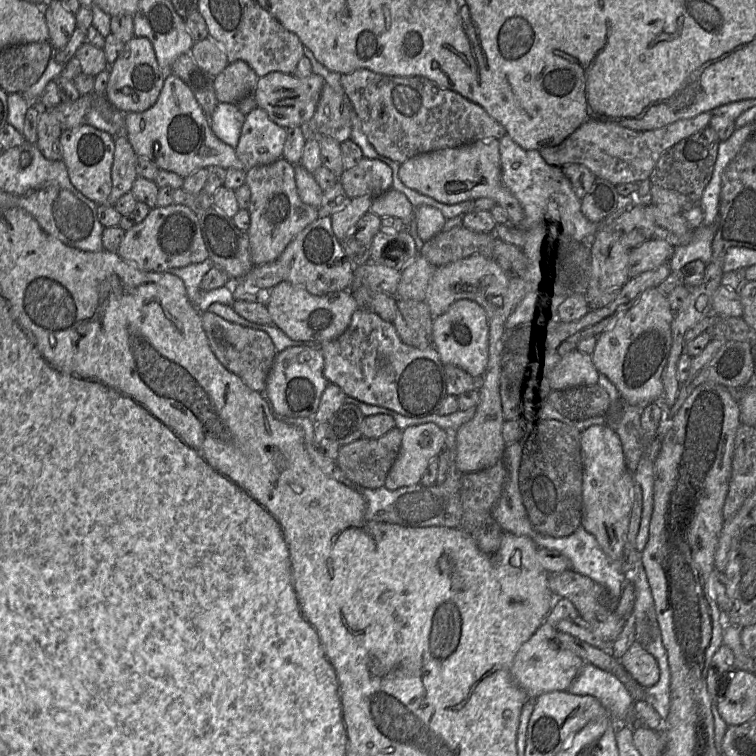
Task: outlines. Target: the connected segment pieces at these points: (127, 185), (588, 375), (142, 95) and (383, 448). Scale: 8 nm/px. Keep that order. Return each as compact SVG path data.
M115 136L115 152L111 170L112 189L103 204L114 206L123 194L131 191L138 177L137 157L127 137Z
M578 349L567 353L549 375L553 390L598 383L600 372L593 363L592 355Z
M147 37L131 38L109 67L109 79L105 91L108 101L122 112L141 112L158 99L166 74L159 67L151 41Z
M394 427L376 439L359 438L339 447L336 464L352 482L368 489L384 486L395 462L403 431Z

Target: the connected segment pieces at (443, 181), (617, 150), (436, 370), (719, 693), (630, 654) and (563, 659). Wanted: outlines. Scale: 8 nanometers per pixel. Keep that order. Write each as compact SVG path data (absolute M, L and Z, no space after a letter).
M484 139L455 148L445 148L419 154L400 164L398 176L406 187L425 196L429 196L440 203L453 205L486 197L493 199L495 205L502 207L506 211L508 224L511 226L519 227L524 219L523 208L502 182L498 139Z
M704 112L696 117L678 120L662 128L648 131L637 131L616 123L590 120L582 124L559 145L542 148L539 150L539 153L546 163L552 166L562 167L567 164L583 164L592 171L597 178L606 179L614 185L642 182L650 178L657 162L664 152L681 140L709 126L711 118L712 113Z
M355 310L347 329L319 348L324 359L323 375L326 380L339 386L345 395L365 404L383 407L406 417L424 417L435 414L447 395L444 364L436 349L433 346L418 349L404 344L393 324L374 313Z
M722 644L713 655L707 672L707 688L712 704L718 704L719 697L723 697L724 690L728 689L731 672L735 669L735 660L731 649Z
M639 641L631 644L628 651L620 658L625 670L644 688L654 686L660 677L657 660Z
M556 598L543 623L515 655L511 674L515 683L526 692L529 698L537 698L541 694L552 691L566 691L585 664L579 656L555 642L557 624L563 619L573 619L578 616L579 613L570 600Z

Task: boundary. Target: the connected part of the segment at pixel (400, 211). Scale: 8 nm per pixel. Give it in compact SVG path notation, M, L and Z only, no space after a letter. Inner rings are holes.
M392 188L372 200L370 212L380 218L399 218L405 224L405 229L414 219L414 207L411 202L405 194Z

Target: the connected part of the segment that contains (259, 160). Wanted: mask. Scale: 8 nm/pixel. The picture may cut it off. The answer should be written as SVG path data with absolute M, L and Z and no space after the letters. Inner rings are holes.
M256 107L245 116L240 138L235 147L238 158L245 165L245 170L255 166L264 166L283 157L287 130L274 123L262 108Z

